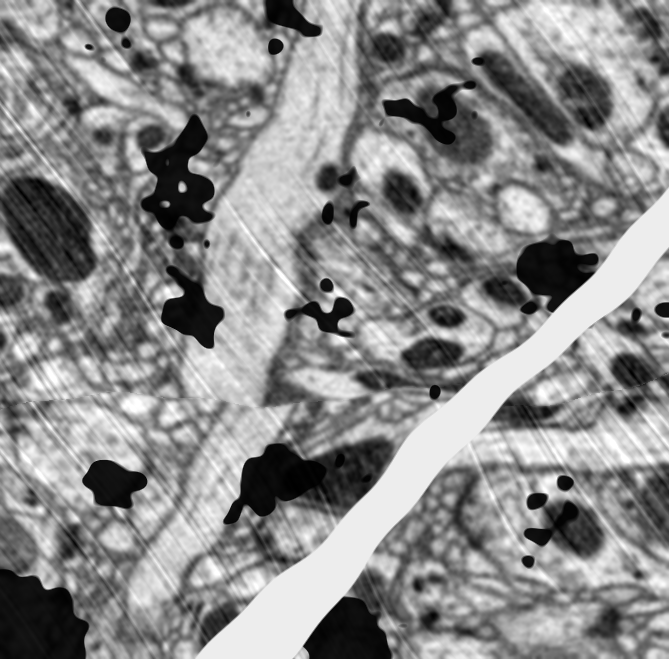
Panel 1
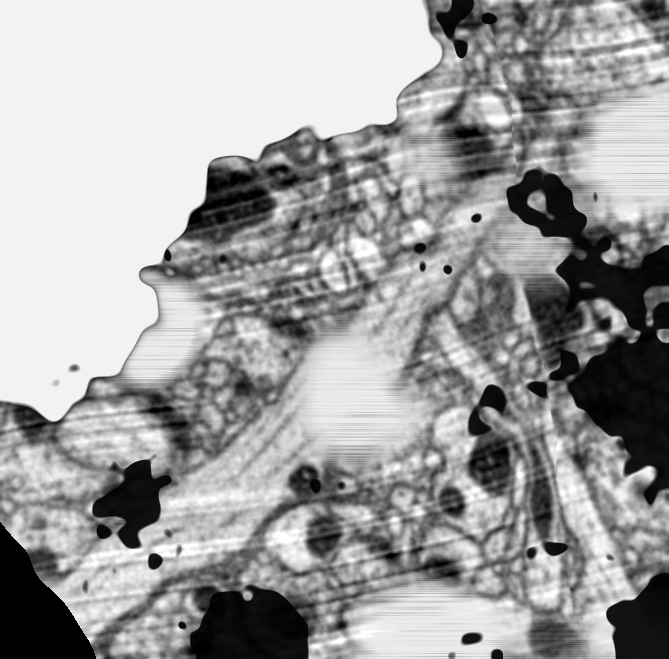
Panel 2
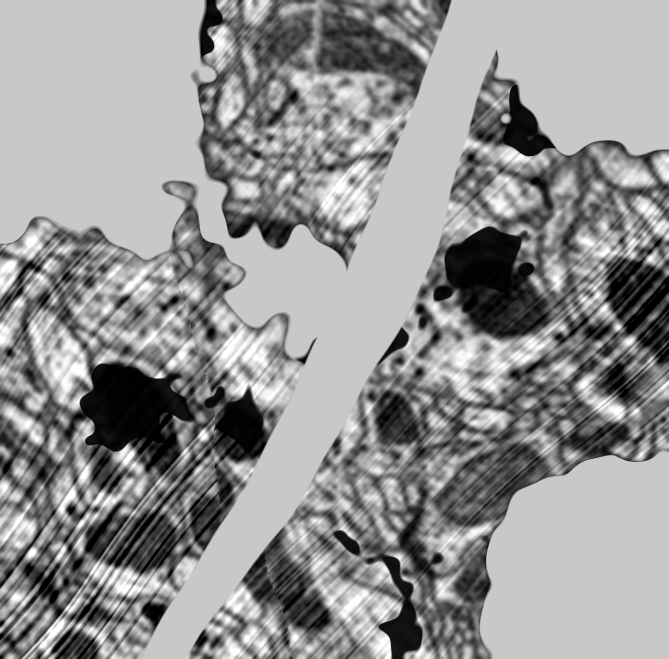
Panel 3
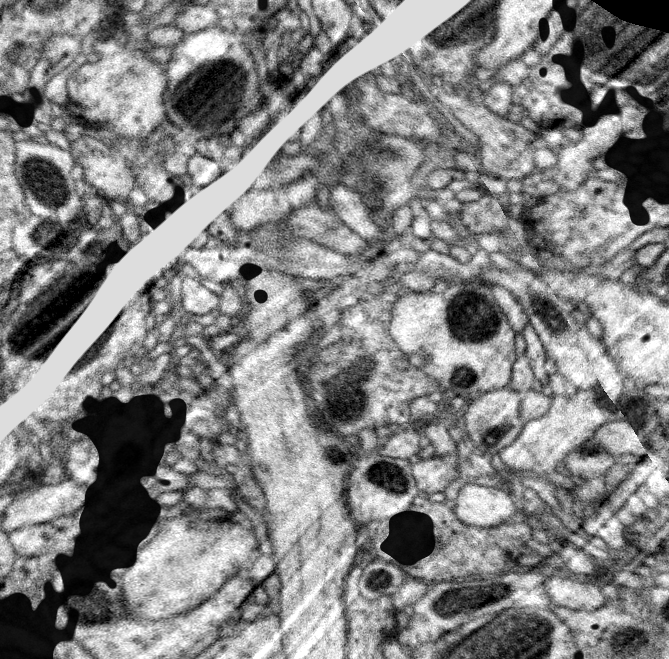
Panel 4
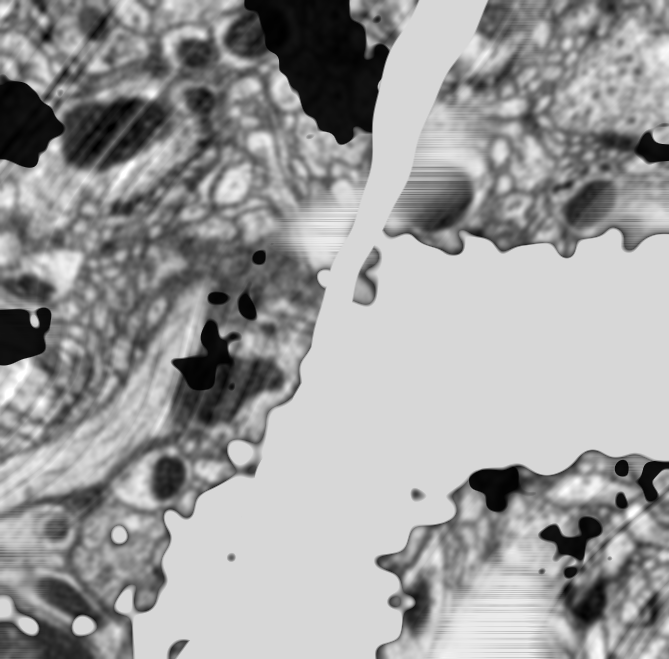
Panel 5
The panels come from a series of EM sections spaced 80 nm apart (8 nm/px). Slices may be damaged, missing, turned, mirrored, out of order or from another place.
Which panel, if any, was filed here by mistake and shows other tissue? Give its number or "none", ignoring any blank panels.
3

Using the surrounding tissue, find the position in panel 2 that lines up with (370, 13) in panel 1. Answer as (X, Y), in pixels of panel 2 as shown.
(166, 597)

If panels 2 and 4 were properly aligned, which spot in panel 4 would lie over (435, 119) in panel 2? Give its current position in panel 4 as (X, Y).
(171, 105)

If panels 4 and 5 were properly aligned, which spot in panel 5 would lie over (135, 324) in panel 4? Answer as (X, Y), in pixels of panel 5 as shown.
(158, 172)

